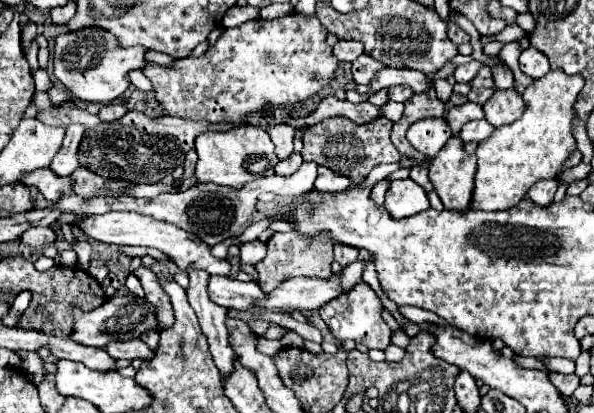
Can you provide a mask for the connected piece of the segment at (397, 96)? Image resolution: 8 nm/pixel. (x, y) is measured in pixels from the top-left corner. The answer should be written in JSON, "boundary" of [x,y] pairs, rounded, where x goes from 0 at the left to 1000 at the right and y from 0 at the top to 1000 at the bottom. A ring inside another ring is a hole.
{"boundary":[[[660,208],[660,213],[653,213],[653,223],[657,223],[657,242],[663,242],[663,247],[684,247],[697,228],[687,208]]]}

